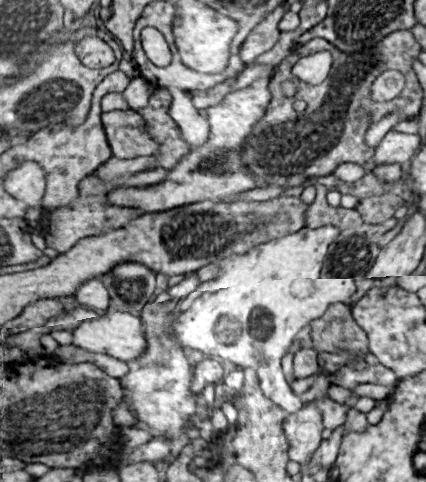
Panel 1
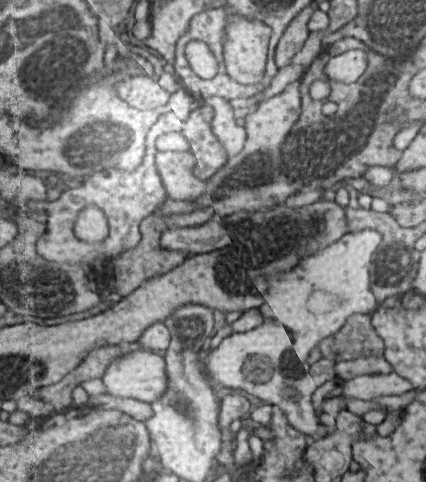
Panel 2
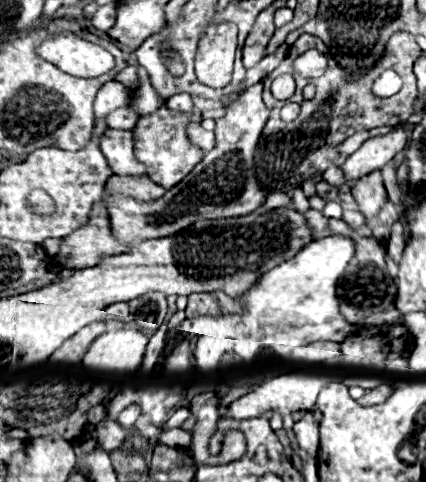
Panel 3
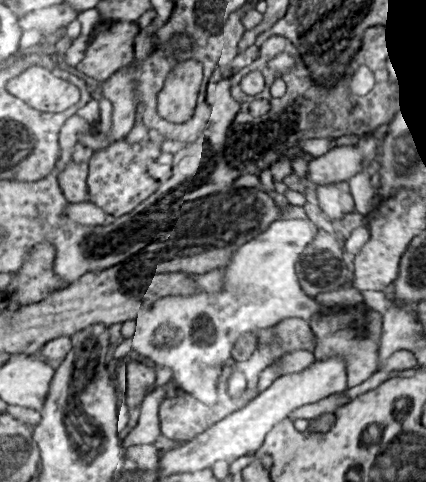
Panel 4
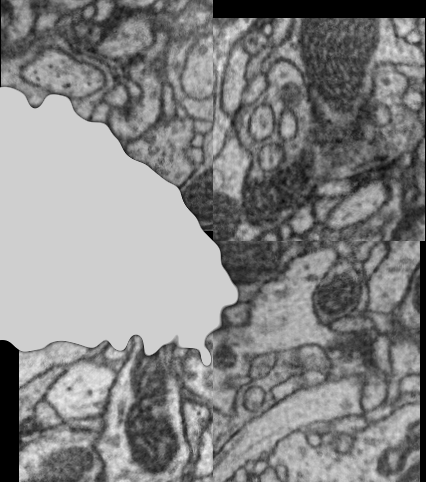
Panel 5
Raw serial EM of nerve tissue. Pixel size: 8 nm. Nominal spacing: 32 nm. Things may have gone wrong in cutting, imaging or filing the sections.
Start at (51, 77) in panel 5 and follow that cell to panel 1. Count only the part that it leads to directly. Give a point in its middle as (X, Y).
(94, 53)

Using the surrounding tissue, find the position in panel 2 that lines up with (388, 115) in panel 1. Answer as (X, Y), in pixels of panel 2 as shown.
(420, 115)

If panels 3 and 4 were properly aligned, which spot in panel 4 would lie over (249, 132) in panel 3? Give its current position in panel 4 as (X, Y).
(216, 122)

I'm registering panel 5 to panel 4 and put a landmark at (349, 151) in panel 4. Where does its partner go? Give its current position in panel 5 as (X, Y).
(376, 181)

